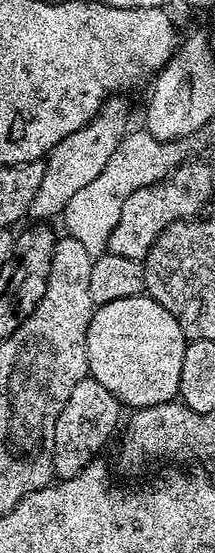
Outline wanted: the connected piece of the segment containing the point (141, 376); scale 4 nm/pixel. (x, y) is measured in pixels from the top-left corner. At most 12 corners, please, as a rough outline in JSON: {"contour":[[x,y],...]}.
{"contour":[[153,298],[92,311],[88,373],[125,407],[180,393],[186,339]]}

